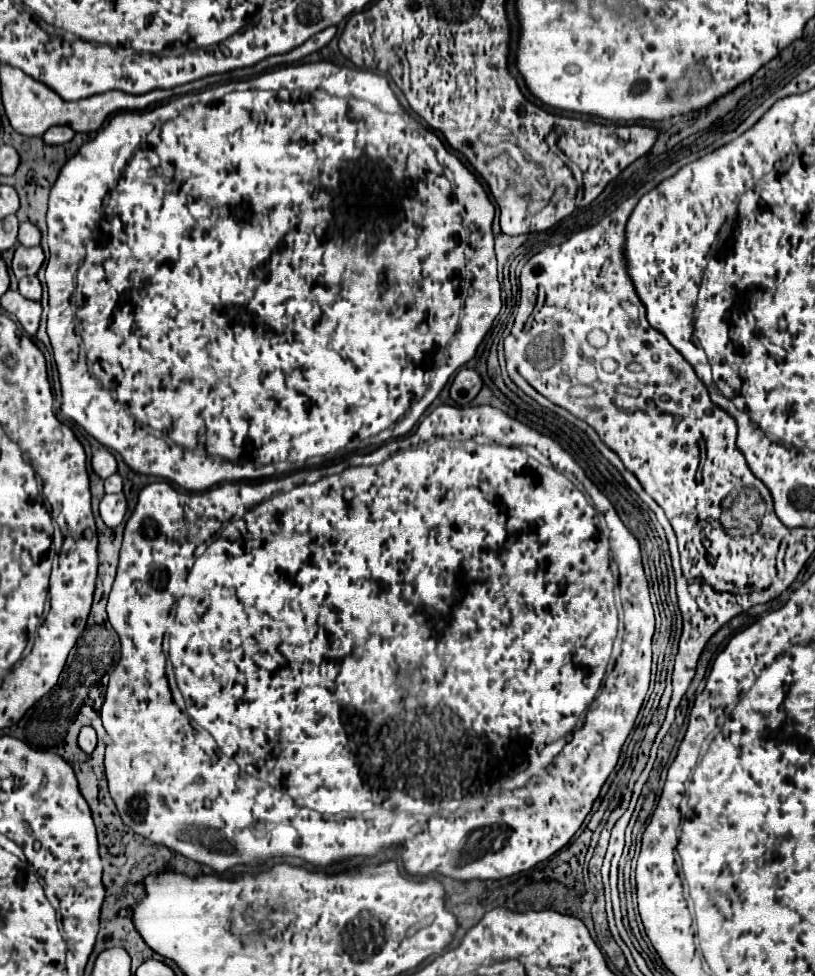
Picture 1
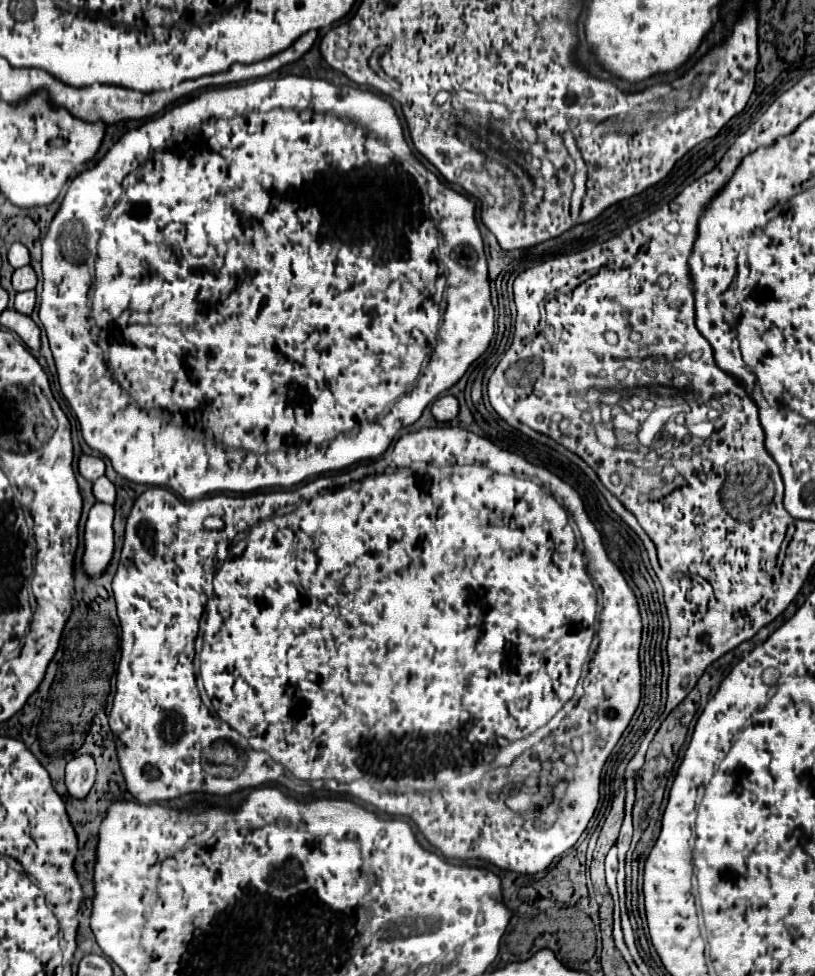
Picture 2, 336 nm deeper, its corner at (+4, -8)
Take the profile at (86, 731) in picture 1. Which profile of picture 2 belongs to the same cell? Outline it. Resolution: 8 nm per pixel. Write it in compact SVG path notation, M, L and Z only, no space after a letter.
M89 754L75 756L67 762L65 784L71 796L85 798L95 782L95 760Z

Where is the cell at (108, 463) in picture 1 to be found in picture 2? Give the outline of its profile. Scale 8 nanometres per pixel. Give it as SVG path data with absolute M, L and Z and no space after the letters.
M83 454L79 458L79 474L91 482L95 482L97 478L101 478L105 474L105 462L99 456L87 456Z

